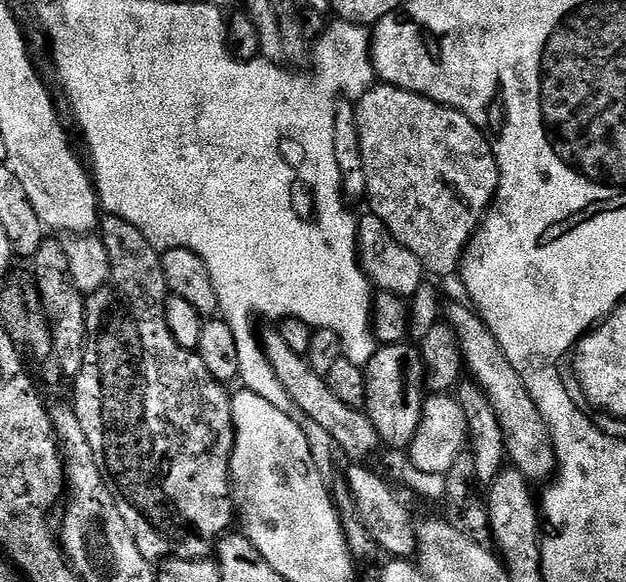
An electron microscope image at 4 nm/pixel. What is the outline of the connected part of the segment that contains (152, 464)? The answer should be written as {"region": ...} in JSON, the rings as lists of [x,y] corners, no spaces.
{"region":[[[106,215],[101,220],[100,238],[108,249],[110,282],[100,288],[95,295],[86,299],[86,352],[84,353],[84,365],[80,369],[77,379],[72,383],[74,412],[80,421],[80,429],[84,429],[105,474],[112,480],[113,486],[117,488],[120,495],[120,490],[122,490],[123,496],[121,495],[121,498],[123,500],[126,498],[134,506],[120,506],[120,515],[124,517],[124,523],[128,525],[128,529],[136,541],[136,549],[140,549],[140,553],[144,553],[144,557],[151,561],[209,559],[215,554],[215,541],[221,539],[231,530],[230,522],[235,522],[236,519],[236,508],[230,482],[230,458],[234,452],[231,392],[220,381],[216,381],[216,377],[212,377],[212,373],[208,373],[204,361],[200,361],[197,350],[182,348],[169,331],[166,320],[168,288],[162,268],[162,256],[158,248],[150,244],[148,237],[144,237],[144,233],[140,233],[140,229],[136,229],[136,225],[128,225],[128,221],[115,215]]]}

